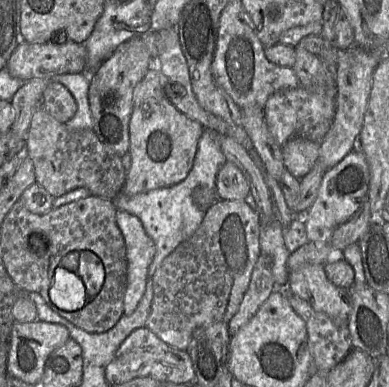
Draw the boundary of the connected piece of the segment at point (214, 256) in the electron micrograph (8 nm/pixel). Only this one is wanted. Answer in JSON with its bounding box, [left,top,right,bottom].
[146,200,261,350]

